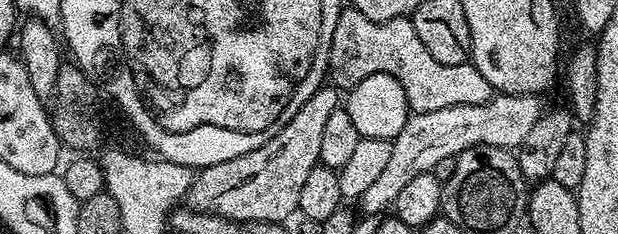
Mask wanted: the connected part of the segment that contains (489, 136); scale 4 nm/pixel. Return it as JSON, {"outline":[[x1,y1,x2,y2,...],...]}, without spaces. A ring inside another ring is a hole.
{"outline":[[497,93,483,105,451,105,451,109,435,109,435,113,410,114,403,129,392,140,393,148,387,166,383,168,380,177,369,186,367,193,360,197,362,213,380,216,388,212,395,197,399,197,399,192,419,173,432,171,435,165,439,165,439,161,443,161,443,157,456,157,459,153,479,145,510,149,520,147,523,137,531,133,535,121,539,121,543,114,541,101,536,95]]}

